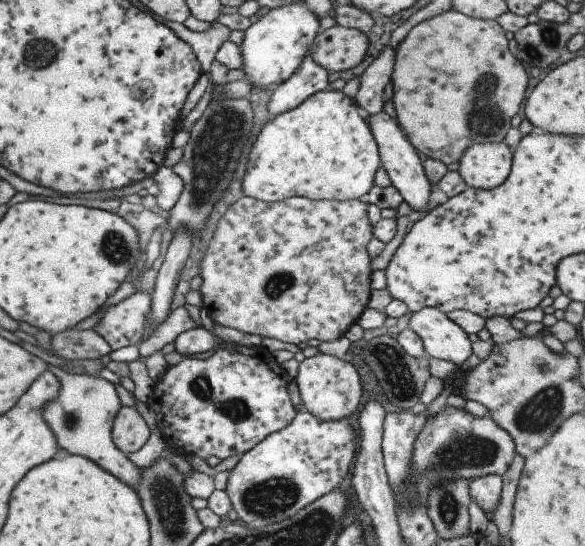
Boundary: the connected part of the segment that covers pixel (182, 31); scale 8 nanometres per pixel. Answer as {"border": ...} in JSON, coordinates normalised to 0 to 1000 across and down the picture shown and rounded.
{"border":[[[368,40],[347,59],[332,60],[320,55],[311,44],[285,44],[292,55],[303,55],[303,66],[320,79],[330,92],[337,110],[349,121],[354,121],[366,110],[369,90],[391,70],[391,51]]]}

